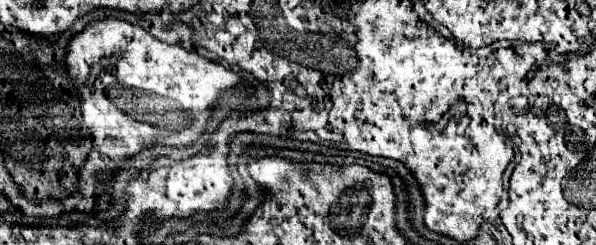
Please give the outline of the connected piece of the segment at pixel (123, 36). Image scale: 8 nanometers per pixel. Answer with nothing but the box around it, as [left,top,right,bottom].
[66,19,252,183]

